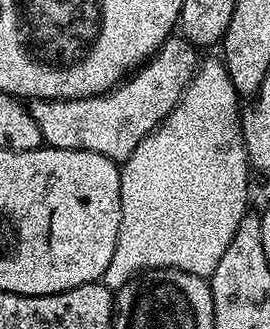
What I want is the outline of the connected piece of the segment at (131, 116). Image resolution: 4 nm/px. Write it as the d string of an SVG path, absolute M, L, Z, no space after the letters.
M180 35L169 36L161 48L120 85L108 93L83 99L34 100L29 114L39 123L41 140L50 149L78 149L107 155L123 163L139 147L142 139L160 125L179 103L199 64L198 50Z

